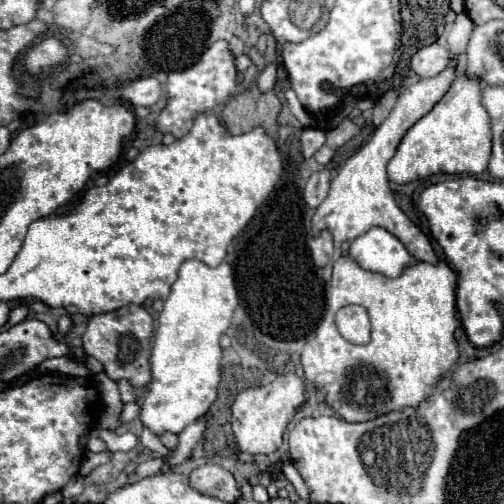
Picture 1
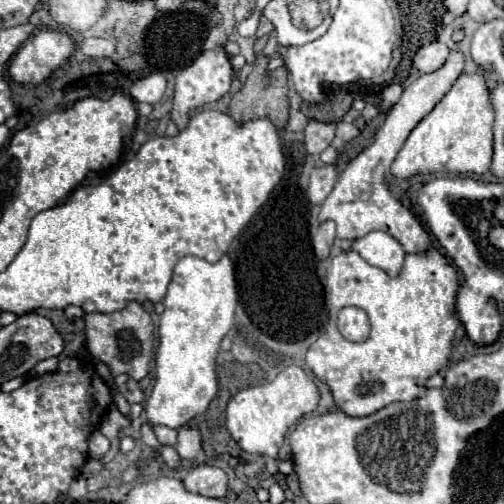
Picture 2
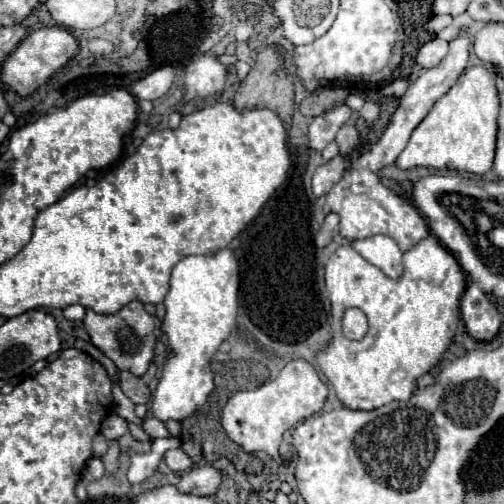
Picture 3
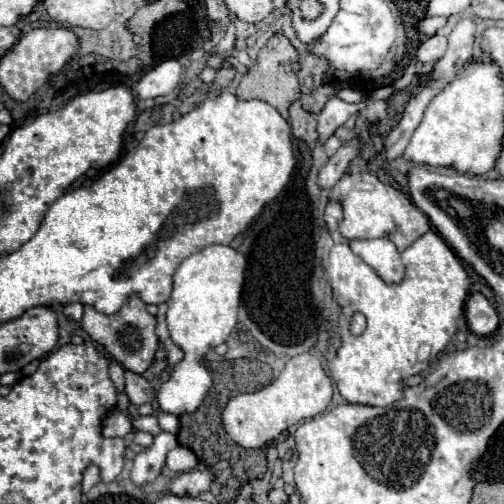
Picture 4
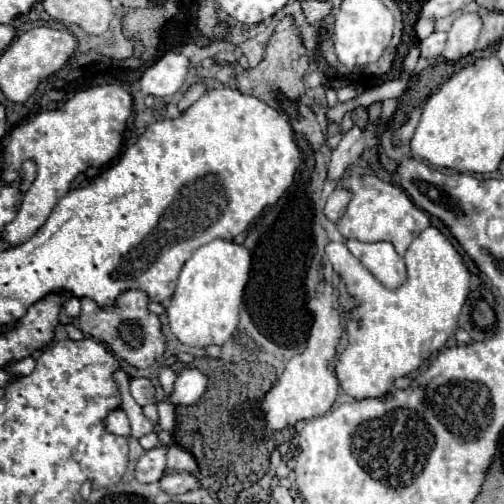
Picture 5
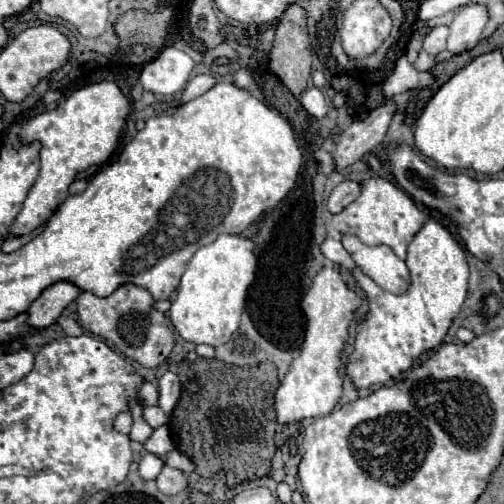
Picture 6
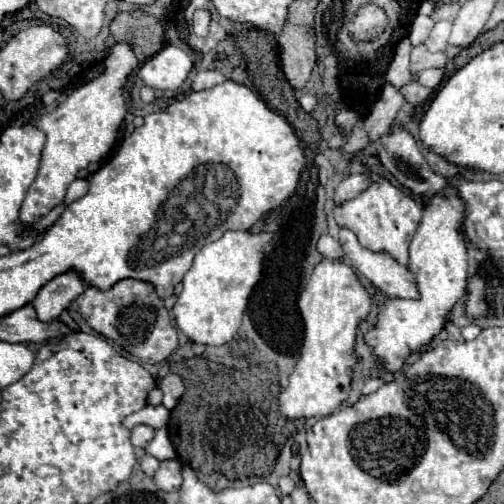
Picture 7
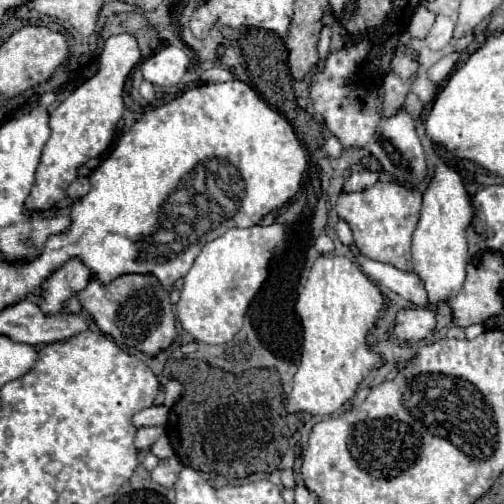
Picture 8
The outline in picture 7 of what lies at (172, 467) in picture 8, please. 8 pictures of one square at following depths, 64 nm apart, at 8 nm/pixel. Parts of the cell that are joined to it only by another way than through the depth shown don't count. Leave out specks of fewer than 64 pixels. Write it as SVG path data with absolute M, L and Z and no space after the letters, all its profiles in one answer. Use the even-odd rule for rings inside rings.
M166 460L154 474L154 482L164 492L176 492L182 486L182 466L176 460Z

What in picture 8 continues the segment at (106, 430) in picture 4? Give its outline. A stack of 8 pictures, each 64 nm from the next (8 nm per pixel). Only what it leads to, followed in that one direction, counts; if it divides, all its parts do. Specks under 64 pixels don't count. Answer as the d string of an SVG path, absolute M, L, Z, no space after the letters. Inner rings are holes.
M148 406L132 416L132 424L136 428L142 426L164 426L168 422L168 408L166 406Z

